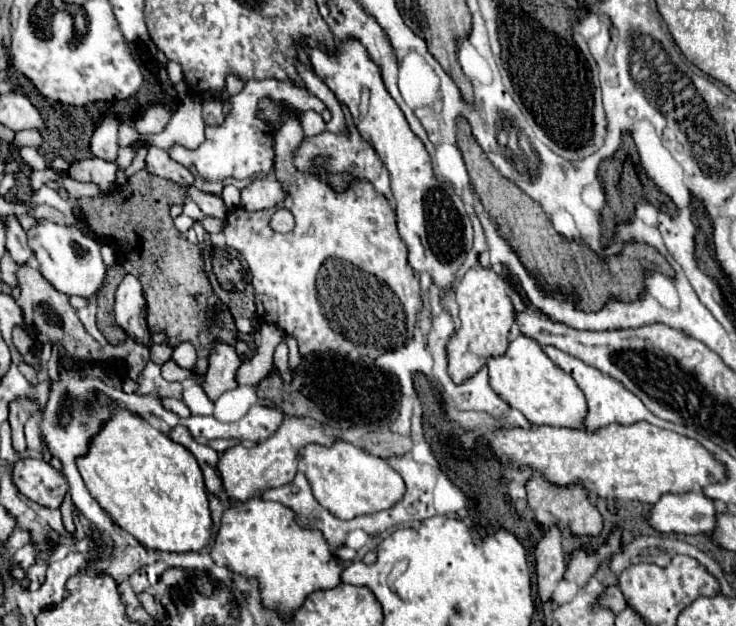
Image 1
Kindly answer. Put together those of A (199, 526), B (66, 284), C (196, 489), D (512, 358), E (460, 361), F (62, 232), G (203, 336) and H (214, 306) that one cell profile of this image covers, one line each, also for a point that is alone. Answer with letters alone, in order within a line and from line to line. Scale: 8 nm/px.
A C
B F
D
E
G H

